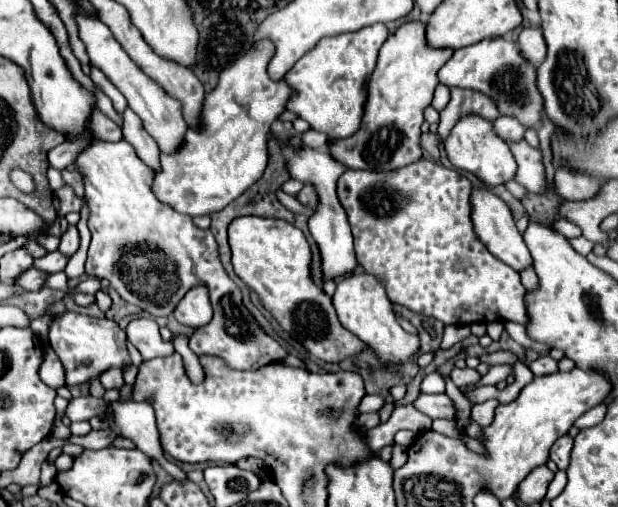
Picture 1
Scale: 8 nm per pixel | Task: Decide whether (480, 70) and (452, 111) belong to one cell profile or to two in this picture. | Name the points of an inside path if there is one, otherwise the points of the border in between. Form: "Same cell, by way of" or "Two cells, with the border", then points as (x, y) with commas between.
Two cells, with the border (449, 87), (459, 87), (484, 92), (485, 94), (487, 94), (487, 96), (490, 96), (491, 98), (493, 98), (493, 100), (495, 100), (500, 115)

